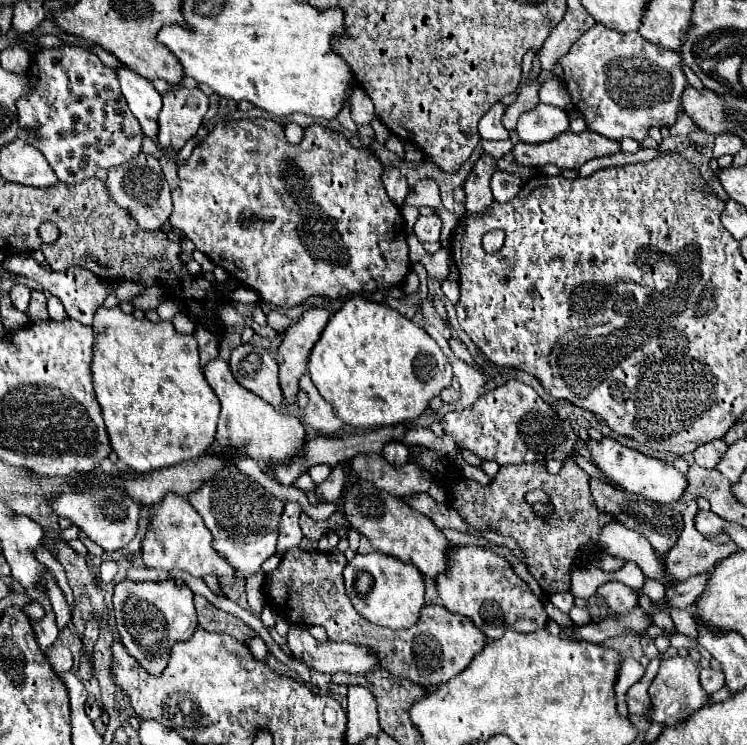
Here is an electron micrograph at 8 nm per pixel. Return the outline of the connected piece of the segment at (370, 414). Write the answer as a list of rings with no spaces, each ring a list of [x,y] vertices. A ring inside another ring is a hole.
[[[363,297],[347,299],[345,305],[331,315],[321,339],[315,343],[309,355],[309,373],[321,397],[331,403],[335,415],[353,427],[389,427],[415,421],[429,407],[429,401],[439,397],[443,387],[451,387],[453,379],[451,363],[447,361],[445,365],[445,353],[423,327],[389,305],[381,305]]]

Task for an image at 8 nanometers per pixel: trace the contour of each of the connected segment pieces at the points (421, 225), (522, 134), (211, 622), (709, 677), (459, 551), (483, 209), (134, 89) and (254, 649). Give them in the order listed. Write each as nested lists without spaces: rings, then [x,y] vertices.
[[[435,213],[423,215],[417,219],[413,231],[415,231],[415,235],[419,237],[421,243],[435,243],[440,239],[441,225],[443,225],[443,221],[441,221],[439,215],[435,215]]]
[[[539,103],[535,109],[525,111],[517,121],[517,135],[523,143],[551,141],[569,129],[569,115],[553,105]]]
[[[195,595],[195,609],[197,609],[197,617],[199,617],[199,625],[205,631],[211,633],[227,633],[231,637],[235,637],[241,643],[247,643],[249,639],[253,639],[257,633],[239,617],[229,615],[219,611],[217,607],[213,607],[205,597]]]
[[[701,669],[701,679],[699,681],[701,681],[701,685],[707,693],[715,693],[725,685],[723,673],[715,671],[715,669]]]
[[[453,545],[447,551],[447,567],[435,577],[437,593],[443,607],[469,617],[489,641],[499,639],[507,629],[519,633],[533,633],[545,629],[547,613],[539,597],[513,571],[513,567],[499,555],[473,545]]]
[[[483,153],[479,157],[479,161],[475,163],[473,171],[469,173],[469,177],[465,179],[463,183],[463,189],[467,193],[467,199],[465,199],[465,209],[467,209],[467,215],[473,215],[473,217],[483,217],[487,213],[487,207],[491,205],[491,187],[489,187],[489,179],[491,175],[497,171],[497,161]]]
[[[123,67],[117,73],[119,73],[119,81],[121,81],[121,91],[127,99],[131,113],[141,123],[143,133],[149,139],[157,141],[157,131],[159,131],[157,115],[161,111],[161,95],[155,91],[151,81],[147,81],[145,77],[139,77],[131,69]]]
[[[257,637],[255,641],[251,641],[251,645],[247,645],[249,651],[255,655],[257,661],[265,661],[265,655],[267,655],[267,647],[265,647],[265,641],[261,637]]]

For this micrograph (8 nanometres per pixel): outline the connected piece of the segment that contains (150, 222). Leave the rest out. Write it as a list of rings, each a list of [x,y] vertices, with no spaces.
[[[139,153],[135,159],[127,161],[127,165],[121,165],[119,169],[109,169],[109,177],[105,181],[111,189],[111,197],[115,197],[115,203],[127,209],[141,229],[161,229],[165,221],[171,217],[171,191],[161,171],[161,165],[153,155]]]

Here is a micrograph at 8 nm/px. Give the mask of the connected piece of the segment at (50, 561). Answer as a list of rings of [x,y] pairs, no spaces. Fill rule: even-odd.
[[[40,546],[35,550],[35,557],[36,559],[43,564],[46,568],[49,568],[49,570],[53,573],[57,584],[61,588],[61,590],[64,592],[66,600],[71,607],[71,610],[74,609],[74,596],[72,593],[72,590],[68,584],[68,579],[66,577],[66,573],[62,565],[56,560],[55,557],[51,554],[51,552]]]

